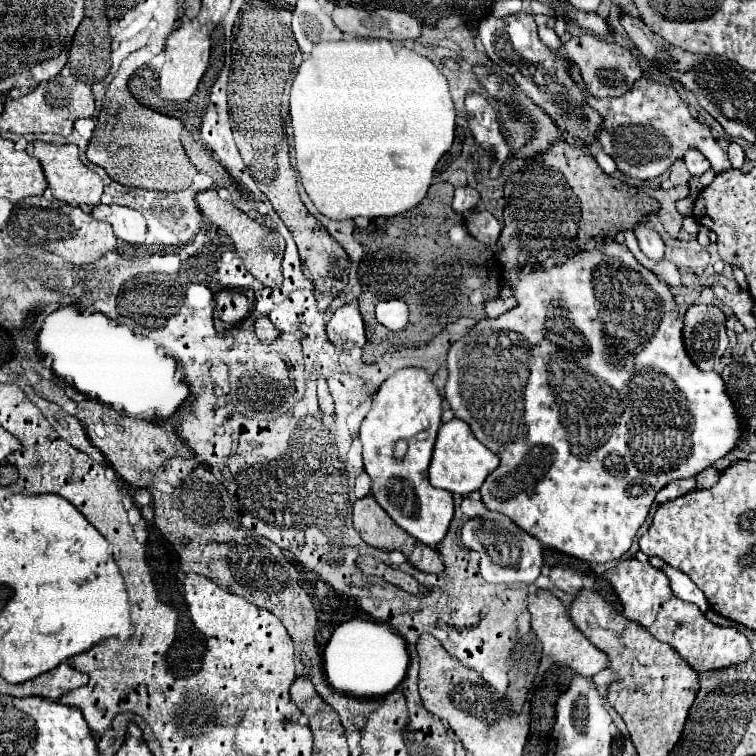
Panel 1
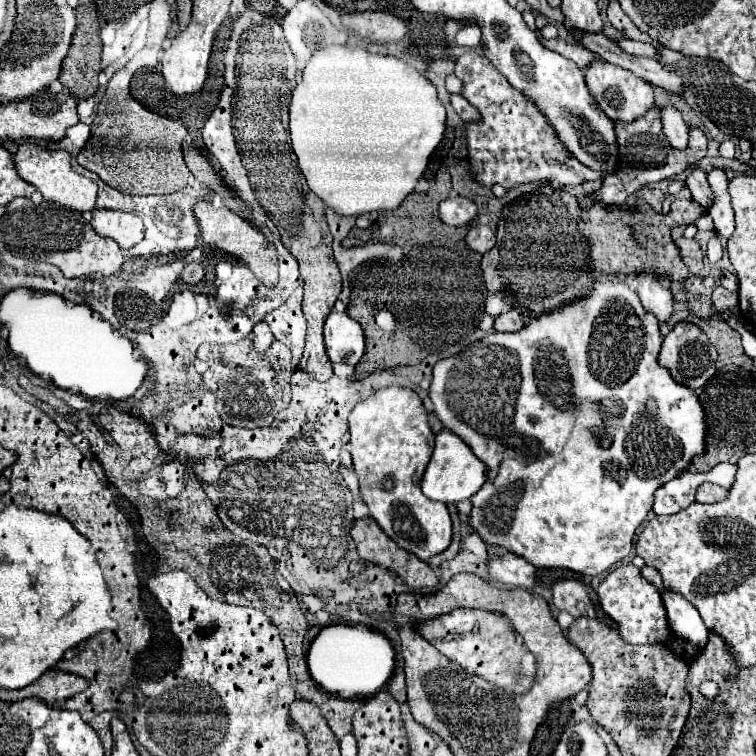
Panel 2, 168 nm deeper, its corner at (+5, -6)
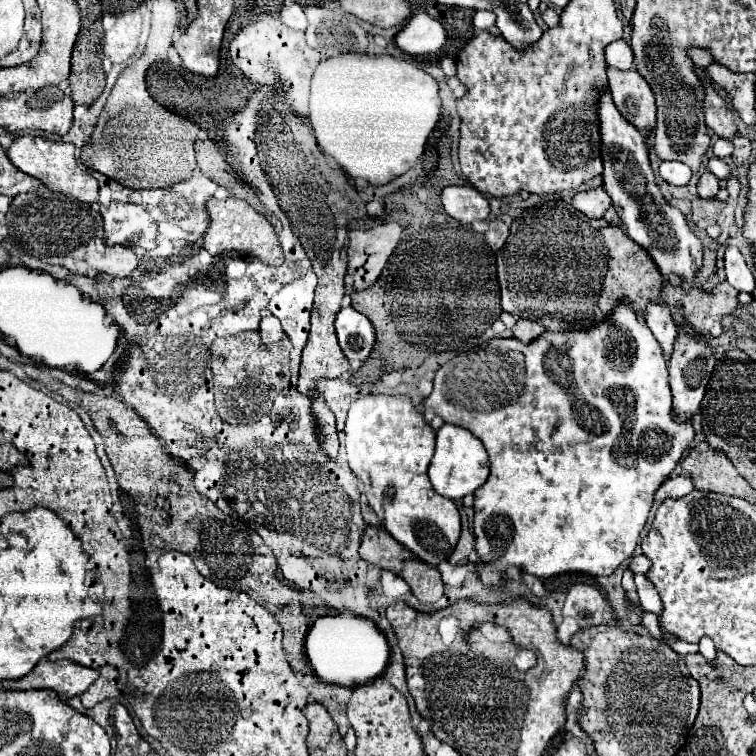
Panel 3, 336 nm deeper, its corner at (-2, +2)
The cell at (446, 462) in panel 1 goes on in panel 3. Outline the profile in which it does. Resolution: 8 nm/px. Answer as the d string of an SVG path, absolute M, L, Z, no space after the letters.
M444 424L436 432L436 452L430 462L430 482L434 490L440 496L446 496L450 500L462 500L466 494L474 494L476 488L480 488L488 478L488 454L482 446L482 442L468 432L466 428Z

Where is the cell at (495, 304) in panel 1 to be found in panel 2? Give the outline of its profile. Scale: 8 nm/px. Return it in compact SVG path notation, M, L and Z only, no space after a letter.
M515 308L503 312L503 314L499 314L499 316L495 318L495 330L497 330L497 332L515 332L515 330L521 330L523 324L525 324L525 322L523 322L521 314L519 314Z

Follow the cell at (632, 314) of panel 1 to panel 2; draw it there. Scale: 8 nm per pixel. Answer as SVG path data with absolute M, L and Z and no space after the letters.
M597 280L593 284L595 286L587 296L557 308L543 310L541 314L529 318L529 322L519 332L491 332L465 350L439 360L433 368L433 382L429 388L431 402L435 404L435 414L443 426L455 432L489 468L487 482L471 498L471 528L479 532L487 544L505 546L507 550L533 562L535 568L565 568L583 576L597 576L629 556L633 534L653 506L653 492L689 468L693 458L703 456L707 450L707 422L699 396L693 388L675 382L671 372L659 364L657 356L663 336L659 332L655 314L651 314L641 304L639 294L631 290L623 280Z

